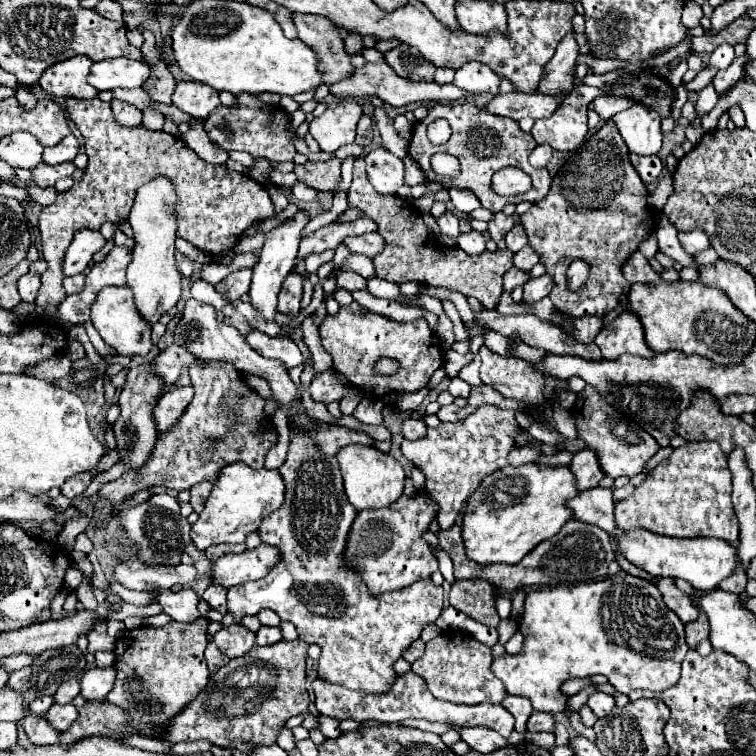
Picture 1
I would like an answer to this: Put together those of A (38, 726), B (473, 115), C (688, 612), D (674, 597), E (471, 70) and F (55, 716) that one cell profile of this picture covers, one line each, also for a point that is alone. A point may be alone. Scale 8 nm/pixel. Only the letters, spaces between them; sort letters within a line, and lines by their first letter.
A
B
C D
E
F

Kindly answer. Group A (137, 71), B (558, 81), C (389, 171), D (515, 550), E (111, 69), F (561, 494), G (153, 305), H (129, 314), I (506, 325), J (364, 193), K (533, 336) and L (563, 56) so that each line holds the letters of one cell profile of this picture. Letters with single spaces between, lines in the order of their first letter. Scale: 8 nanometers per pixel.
A E
B L
C
D F
G
H
I K
J

